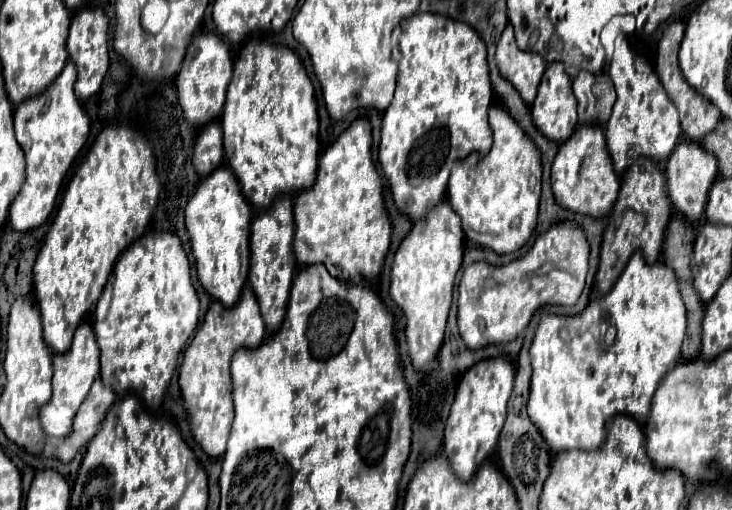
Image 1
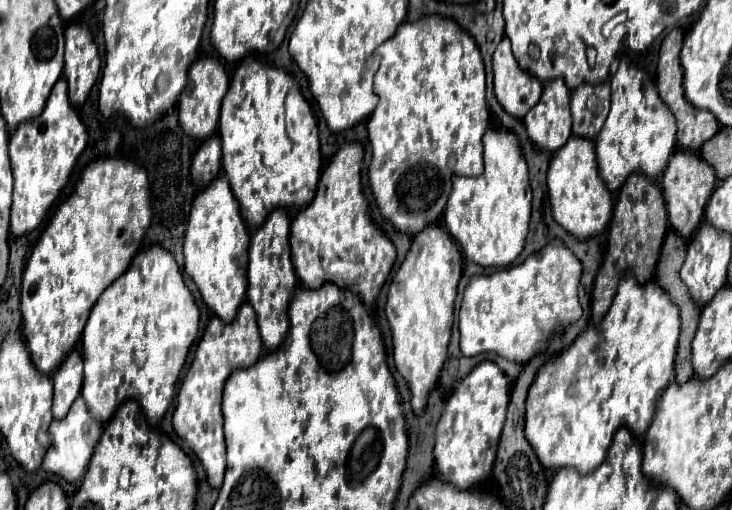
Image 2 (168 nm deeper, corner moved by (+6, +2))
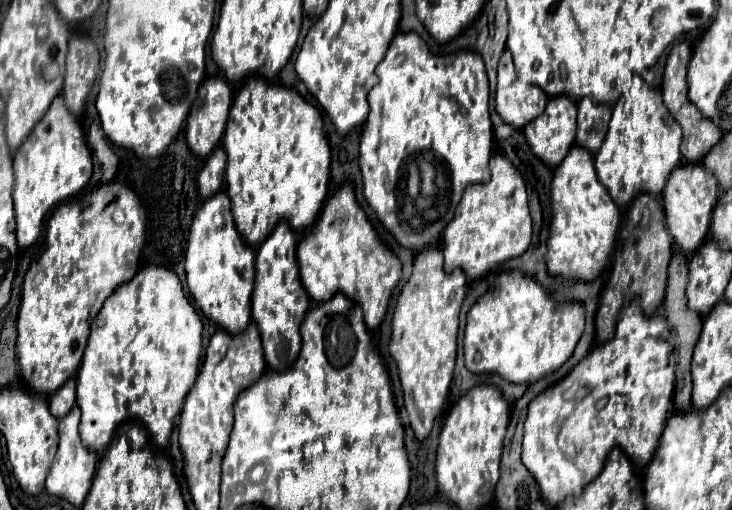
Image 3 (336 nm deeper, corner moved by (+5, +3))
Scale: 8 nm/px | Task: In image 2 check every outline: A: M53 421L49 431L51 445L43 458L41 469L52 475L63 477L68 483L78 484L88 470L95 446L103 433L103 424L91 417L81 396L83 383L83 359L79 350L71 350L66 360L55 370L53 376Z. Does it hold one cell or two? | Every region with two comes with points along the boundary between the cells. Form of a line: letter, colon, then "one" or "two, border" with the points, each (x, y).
A: two, border (80, 396), (73, 401), (64, 416), (53, 420)

